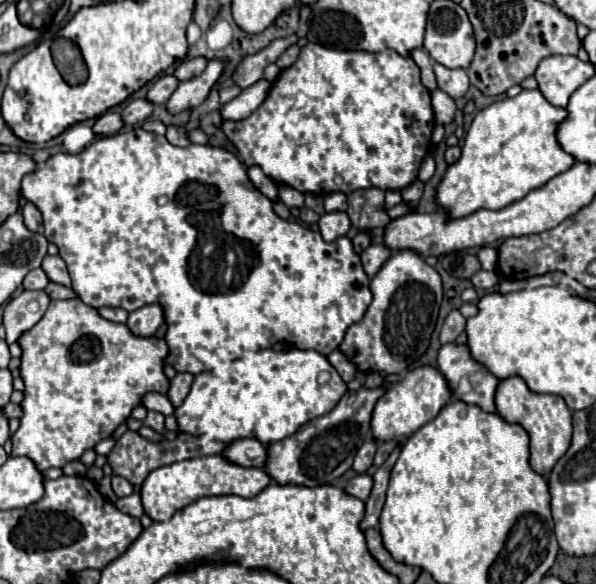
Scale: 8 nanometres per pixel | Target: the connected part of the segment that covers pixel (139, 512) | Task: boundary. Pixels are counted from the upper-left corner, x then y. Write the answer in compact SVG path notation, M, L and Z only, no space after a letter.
M136 493L118 499L118 501L116 501L116 507L118 507L122 513L128 513L128 515L132 515L132 517L142 517L142 515L144 515L140 495L136 495Z

